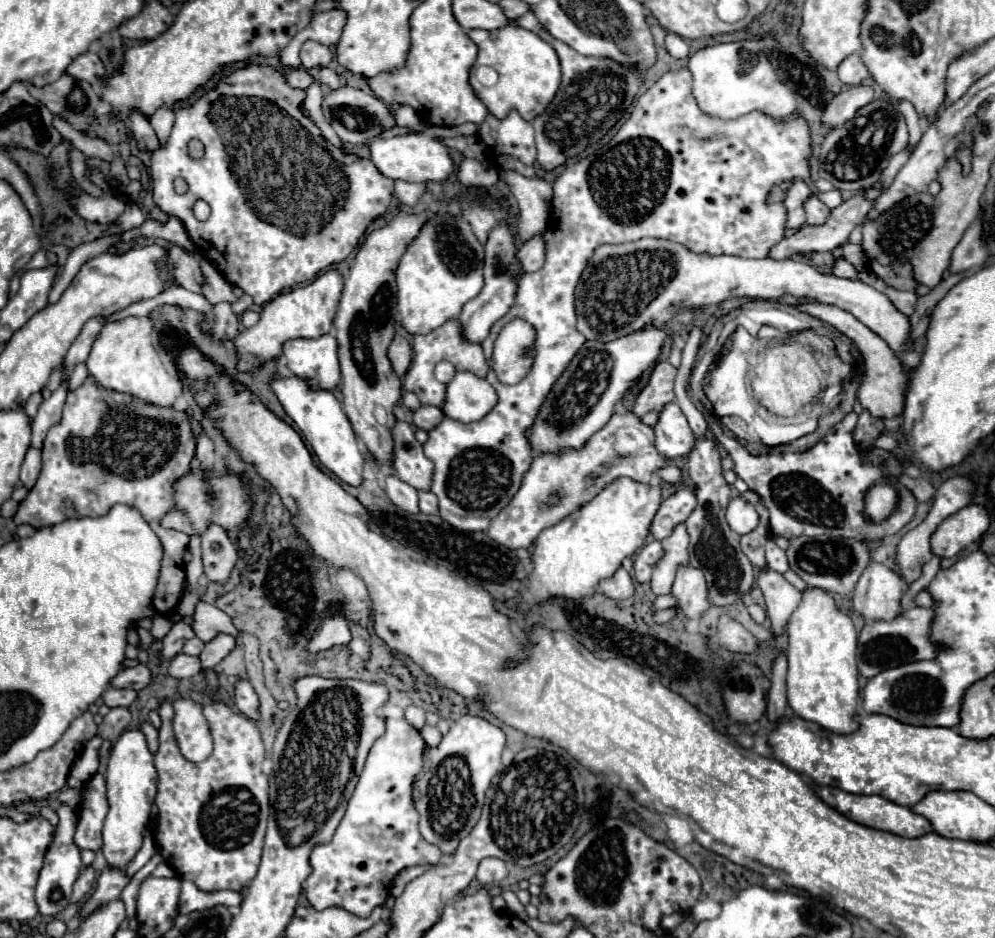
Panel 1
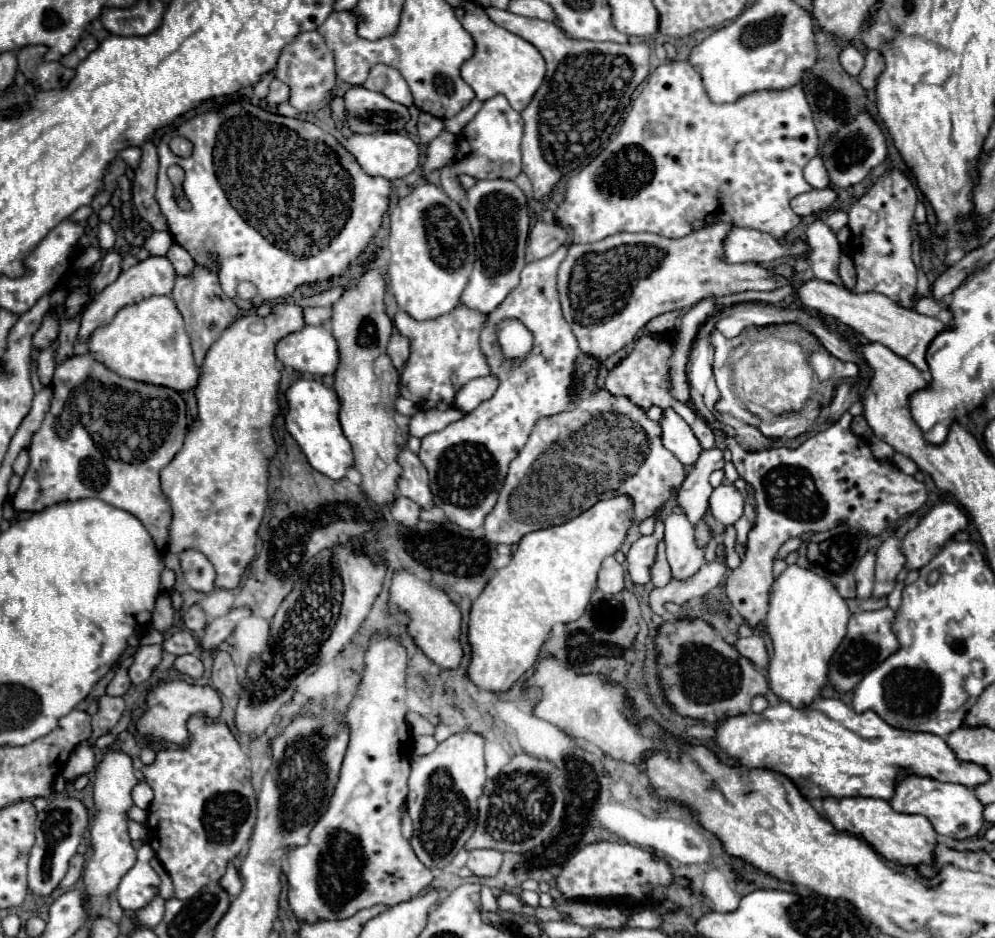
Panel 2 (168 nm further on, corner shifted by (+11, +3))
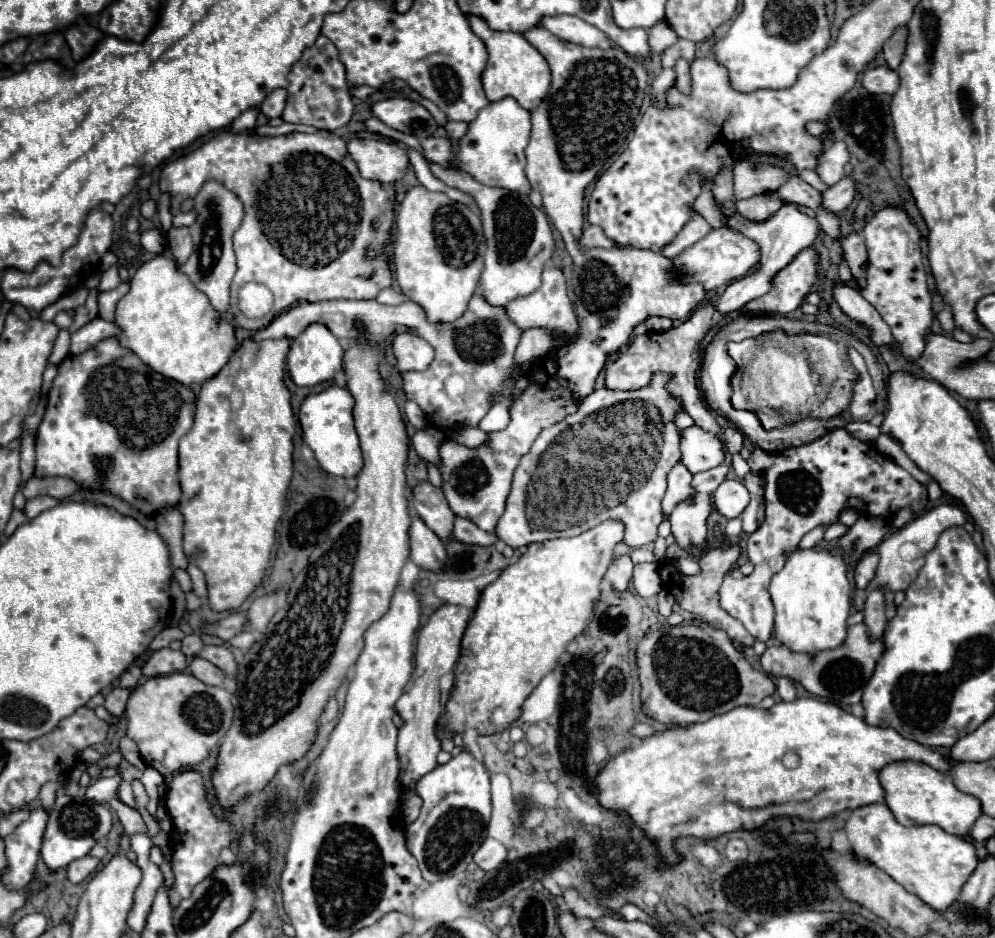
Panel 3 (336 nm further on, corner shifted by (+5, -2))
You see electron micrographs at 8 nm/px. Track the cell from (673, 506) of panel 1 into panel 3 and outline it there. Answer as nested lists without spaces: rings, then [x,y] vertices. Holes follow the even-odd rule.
[[[729,426],[727,430],[725,430],[725,450],[729,452],[729,454],[737,454],[741,448],[743,448],[743,434],[737,430],[737,428],[733,428],[733,426]]]

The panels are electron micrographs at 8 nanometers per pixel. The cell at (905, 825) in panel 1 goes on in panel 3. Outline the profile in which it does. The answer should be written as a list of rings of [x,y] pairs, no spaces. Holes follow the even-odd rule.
[[[867,804],[851,810],[845,820],[845,832],[857,858],[885,870],[907,892],[913,892],[935,910],[947,910],[959,898],[969,872],[977,866],[977,854],[969,840],[933,824],[901,826],[887,804]]]

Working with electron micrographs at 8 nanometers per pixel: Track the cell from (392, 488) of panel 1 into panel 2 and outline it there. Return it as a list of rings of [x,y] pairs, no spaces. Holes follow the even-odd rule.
[[[397,497],[395,503],[391,505],[391,515],[393,515],[393,519],[395,519],[397,523],[405,525],[407,529],[415,529],[415,527],[417,527],[417,523],[419,523],[419,513],[421,513],[419,505],[413,503],[413,501],[407,499],[407,497]]]

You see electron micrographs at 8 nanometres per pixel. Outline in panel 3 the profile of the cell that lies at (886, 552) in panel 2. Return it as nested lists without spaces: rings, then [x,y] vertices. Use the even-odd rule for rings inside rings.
[[[871,588],[867,602],[865,602],[865,624],[869,628],[871,638],[879,638],[887,626],[885,618],[885,590],[883,588]]]

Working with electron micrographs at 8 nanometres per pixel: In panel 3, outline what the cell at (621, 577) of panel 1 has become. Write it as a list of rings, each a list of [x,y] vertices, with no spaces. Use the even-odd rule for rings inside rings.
[[[619,556],[619,558],[615,558],[613,564],[609,566],[605,578],[609,580],[609,584],[611,584],[615,590],[623,592],[623,590],[627,590],[627,586],[629,586],[631,574],[633,574],[633,562],[631,562],[631,558],[629,558],[629,556]]]

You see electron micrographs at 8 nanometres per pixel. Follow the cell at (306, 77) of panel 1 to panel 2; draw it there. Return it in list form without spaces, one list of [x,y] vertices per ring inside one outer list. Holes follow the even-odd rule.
[[[273,79],[271,85],[269,85],[269,93],[267,93],[267,97],[265,97],[265,103],[271,105],[271,107],[275,107],[275,105],[287,101],[287,99],[289,99],[289,87],[287,87],[283,81]]]

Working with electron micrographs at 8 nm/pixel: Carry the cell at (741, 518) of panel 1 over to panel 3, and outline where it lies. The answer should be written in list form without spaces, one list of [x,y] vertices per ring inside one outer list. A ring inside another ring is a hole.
[[[725,480],[717,488],[713,504],[725,518],[739,518],[749,504],[749,492],[741,480]]]

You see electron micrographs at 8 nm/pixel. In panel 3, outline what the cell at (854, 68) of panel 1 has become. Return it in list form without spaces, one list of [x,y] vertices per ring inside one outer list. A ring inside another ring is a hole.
[[[869,66],[863,72],[863,88],[873,94],[893,94],[897,90],[897,72],[885,66]]]

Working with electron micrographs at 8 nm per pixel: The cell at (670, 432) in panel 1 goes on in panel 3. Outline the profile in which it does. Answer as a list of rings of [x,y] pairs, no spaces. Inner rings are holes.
[[[689,426],[681,432],[679,450],[681,450],[681,464],[687,466],[691,474],[711,470],[725,460],[723,442],[697,426]]]

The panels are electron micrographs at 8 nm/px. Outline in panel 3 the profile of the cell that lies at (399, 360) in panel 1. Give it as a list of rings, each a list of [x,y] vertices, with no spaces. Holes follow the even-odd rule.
[[[397,334],[393,340],[393,354],[397,358],[397,370],[409,372],[425,370],[431,364],[435,350],[429,342],[415,334]]]

